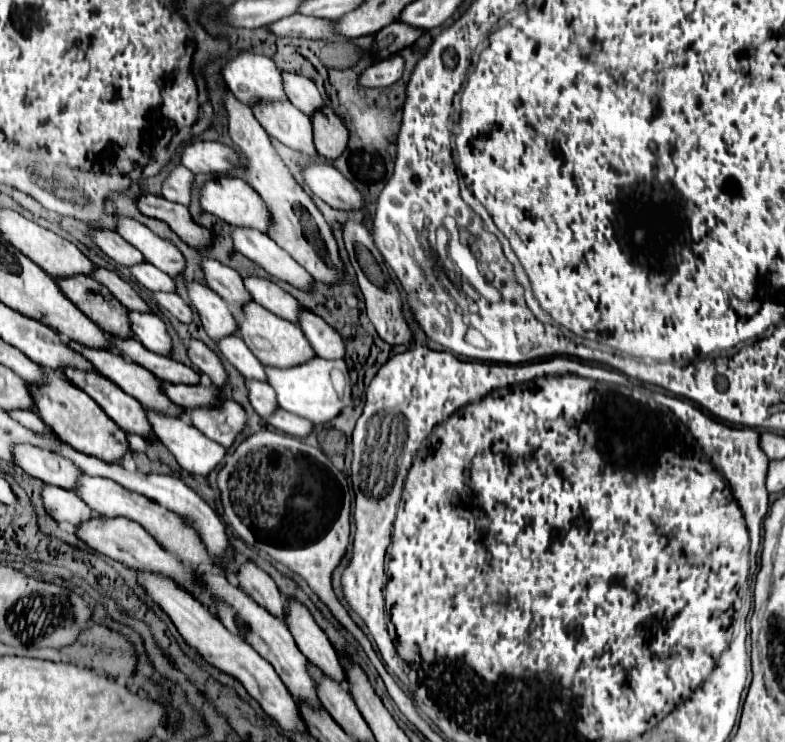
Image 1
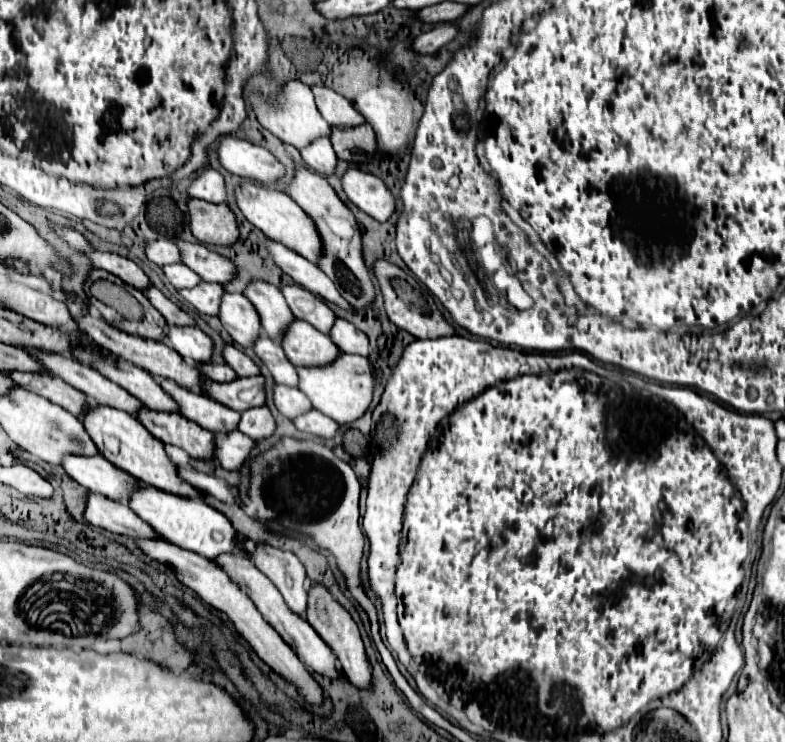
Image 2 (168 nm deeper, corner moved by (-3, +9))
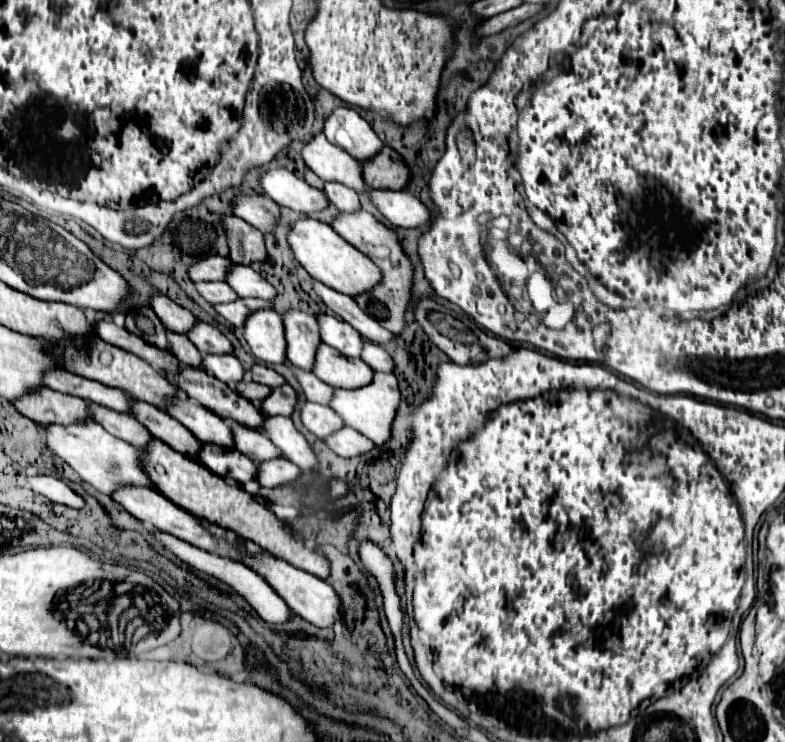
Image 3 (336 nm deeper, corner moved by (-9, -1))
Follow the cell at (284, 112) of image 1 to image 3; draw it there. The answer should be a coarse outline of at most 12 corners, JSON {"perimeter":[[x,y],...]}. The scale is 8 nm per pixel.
{"perimeter":[[325,183],[325,193],[341,213],[361,209],[359,195],[341,183]]}

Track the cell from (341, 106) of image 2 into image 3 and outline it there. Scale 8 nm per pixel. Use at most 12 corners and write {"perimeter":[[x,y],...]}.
{"perimeter":[[335,109],[323,133],[361,163],[383,149],[369,123]]}

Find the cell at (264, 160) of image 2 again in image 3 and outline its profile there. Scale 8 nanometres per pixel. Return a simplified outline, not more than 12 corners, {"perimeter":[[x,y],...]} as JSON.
{"perimeter":[[287,169],[261,177],[265,193],[303,215],[329,207],[325,191]]}

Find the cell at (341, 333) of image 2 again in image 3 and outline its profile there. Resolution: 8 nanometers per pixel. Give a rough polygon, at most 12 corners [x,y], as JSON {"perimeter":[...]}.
{"perimeter":[[365,343],[361,359],[373,369],[393,373],[391,355],[377,343]]}

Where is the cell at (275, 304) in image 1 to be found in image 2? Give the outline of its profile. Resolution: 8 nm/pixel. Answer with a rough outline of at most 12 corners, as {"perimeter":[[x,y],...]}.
{"perimeter":[[299,285],[279,289],[297,319],[329,333],[335,313]]}

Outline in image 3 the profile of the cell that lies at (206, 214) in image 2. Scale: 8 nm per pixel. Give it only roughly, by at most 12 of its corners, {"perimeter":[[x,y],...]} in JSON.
{"perimeter":[[225,215],[229,259],[237,265],[267,261],[263,233]]}

